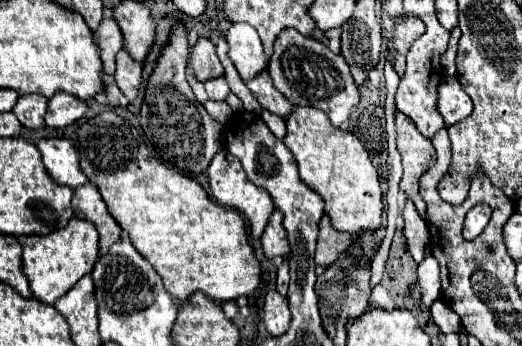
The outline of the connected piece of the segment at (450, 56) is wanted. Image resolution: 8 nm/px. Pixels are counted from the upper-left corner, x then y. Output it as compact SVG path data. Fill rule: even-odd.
M455 27L455 29L451 31L449 47L447 47L447 51L441 55L441 65L442 68L445 69L446 76L456 76L457 41L459 41L459 37L461 37L461 31L459 31L459 27Z

